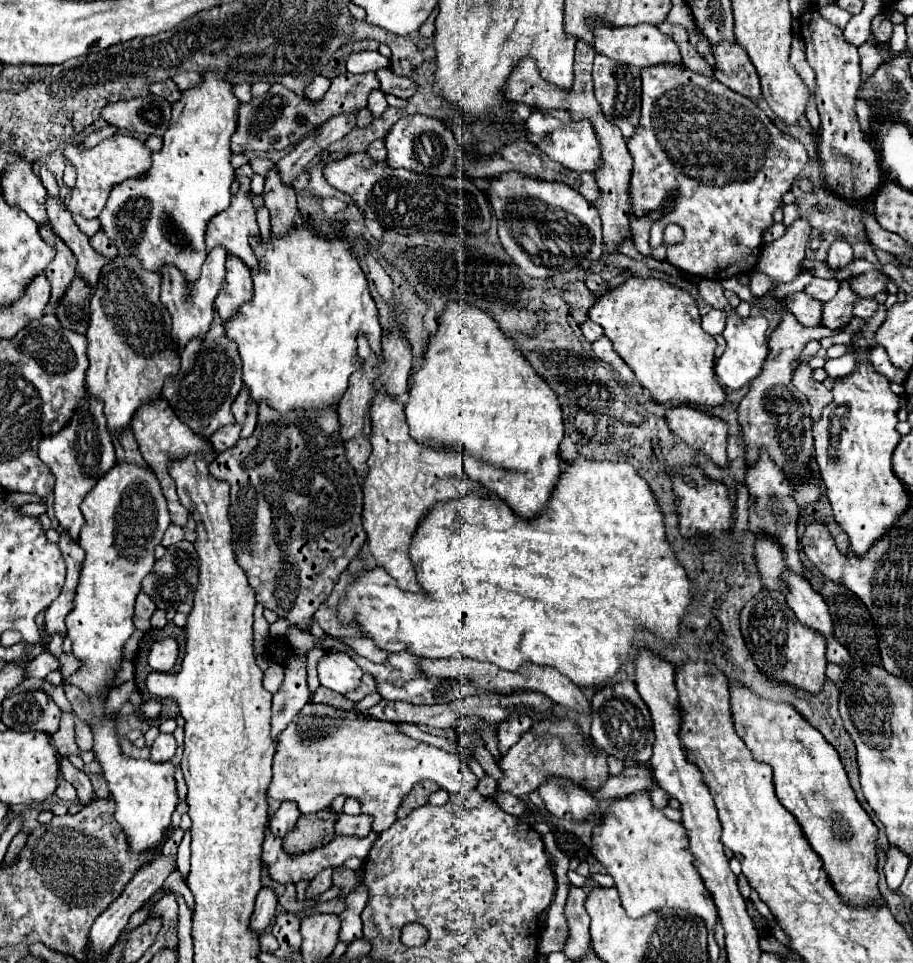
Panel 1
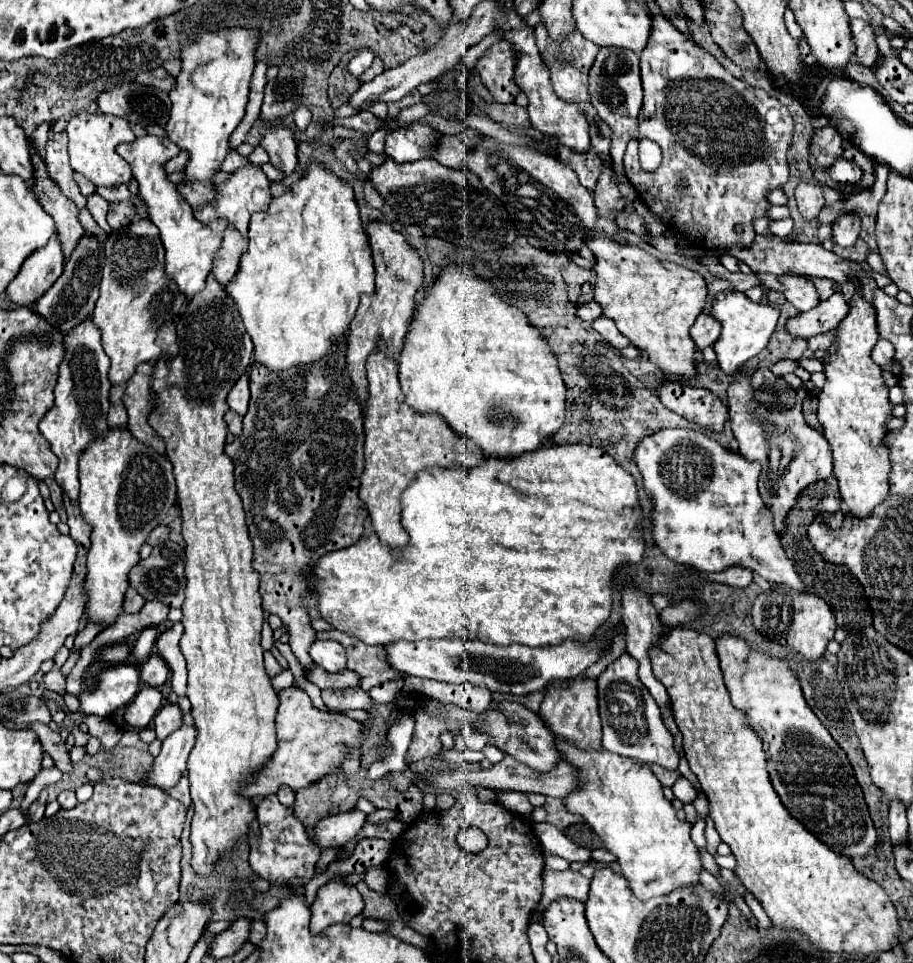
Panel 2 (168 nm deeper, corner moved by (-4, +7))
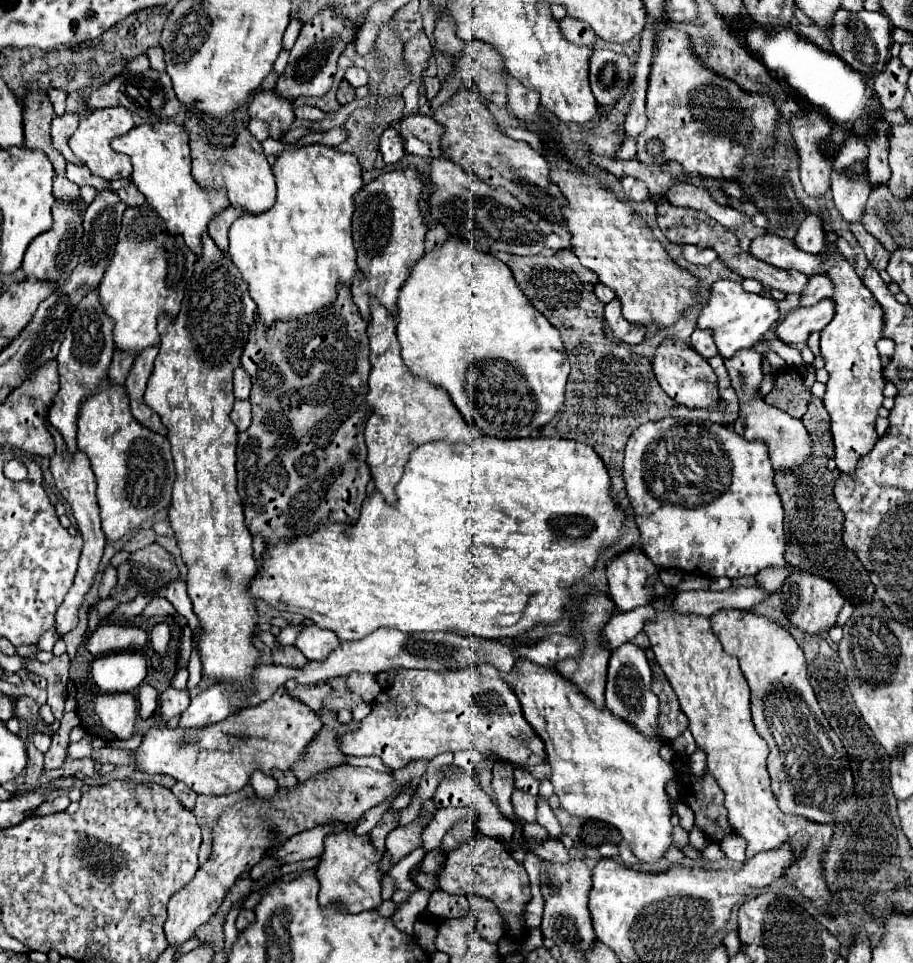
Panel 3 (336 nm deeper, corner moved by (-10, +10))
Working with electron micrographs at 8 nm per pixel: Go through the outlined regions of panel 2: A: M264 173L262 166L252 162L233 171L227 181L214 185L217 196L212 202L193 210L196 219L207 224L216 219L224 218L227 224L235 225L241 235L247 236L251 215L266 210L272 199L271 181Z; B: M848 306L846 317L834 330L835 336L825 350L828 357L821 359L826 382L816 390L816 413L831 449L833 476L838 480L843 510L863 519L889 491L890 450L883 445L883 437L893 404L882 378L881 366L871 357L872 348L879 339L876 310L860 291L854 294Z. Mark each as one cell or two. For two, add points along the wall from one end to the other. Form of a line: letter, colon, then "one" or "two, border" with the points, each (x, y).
A: one
B: one

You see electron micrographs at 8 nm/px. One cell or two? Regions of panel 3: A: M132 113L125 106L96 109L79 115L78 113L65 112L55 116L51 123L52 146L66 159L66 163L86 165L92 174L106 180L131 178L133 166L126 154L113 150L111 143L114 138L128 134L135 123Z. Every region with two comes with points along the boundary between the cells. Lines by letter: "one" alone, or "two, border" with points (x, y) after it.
A: two, border (81, 115), (68, 141), (71, 152), (81, 164)

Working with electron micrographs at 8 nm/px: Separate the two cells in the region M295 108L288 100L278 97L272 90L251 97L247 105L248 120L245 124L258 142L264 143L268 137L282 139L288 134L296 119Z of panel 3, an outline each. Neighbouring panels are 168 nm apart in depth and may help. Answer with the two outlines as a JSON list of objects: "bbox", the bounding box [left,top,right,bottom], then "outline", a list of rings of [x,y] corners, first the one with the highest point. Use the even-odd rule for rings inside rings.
[{"bbox":[247,90,296,139],"outline":[[[272,90],[251,97],[247,105],[248,119],[258,119],[269,127],[269,137],[282,139],[296,119],[295,108],[288,100],[278,97]]]},{"bbox":[245,119,269,143],"outline":[[[248,119],[245,122],[248,130],[258,142],[264,143],[269,137],[269,127],[258,119]]]}]

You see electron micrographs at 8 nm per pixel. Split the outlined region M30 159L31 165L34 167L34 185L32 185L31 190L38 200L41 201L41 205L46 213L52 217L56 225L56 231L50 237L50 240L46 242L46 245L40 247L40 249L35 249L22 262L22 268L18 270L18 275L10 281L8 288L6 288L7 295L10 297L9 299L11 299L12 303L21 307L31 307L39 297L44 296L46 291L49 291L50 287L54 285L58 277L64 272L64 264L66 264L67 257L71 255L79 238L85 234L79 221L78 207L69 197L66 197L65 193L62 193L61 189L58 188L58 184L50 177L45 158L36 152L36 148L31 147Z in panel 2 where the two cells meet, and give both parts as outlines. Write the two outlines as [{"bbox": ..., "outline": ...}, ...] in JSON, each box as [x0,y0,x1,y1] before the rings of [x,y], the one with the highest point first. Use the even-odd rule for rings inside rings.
[{"bbox":[30,148,85,257],"outline":[[[30,148],[31,165],[33,165],[34,185],[31,190],[41,201],[46,213],[56,225],[58,240],[64,256],[69,257],[79,238],[85,234],[79,221],[79,210],[73,201],[58,188],[58,184],[48,174],[45,158]]]},{"bbox":[6,231,67,307],"outline":[[[55,231],[46,245],[35,249],[22,262],[18,275],[6,288],[9,299],[18,306],[31,307],[62,275],[66,260],[67,257],[62,252],[62,246]]]}]

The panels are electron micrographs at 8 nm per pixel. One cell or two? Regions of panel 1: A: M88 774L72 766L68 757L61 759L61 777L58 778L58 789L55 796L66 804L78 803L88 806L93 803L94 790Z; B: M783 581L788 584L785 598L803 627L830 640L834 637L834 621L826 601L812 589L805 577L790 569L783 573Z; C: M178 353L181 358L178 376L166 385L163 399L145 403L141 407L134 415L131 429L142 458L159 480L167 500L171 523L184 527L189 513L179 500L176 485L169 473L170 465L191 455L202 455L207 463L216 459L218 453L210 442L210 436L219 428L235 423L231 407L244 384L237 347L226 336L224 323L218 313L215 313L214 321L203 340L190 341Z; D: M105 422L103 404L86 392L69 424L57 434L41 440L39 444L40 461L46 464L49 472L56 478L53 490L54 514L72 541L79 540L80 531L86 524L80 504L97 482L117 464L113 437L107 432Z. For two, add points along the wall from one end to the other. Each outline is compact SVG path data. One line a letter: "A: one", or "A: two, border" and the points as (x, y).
A: two, border (61, 777), (75, 789), (79, 801)
B: one
C: two, border (163, 399), (167, 401), (173, 413), (188, 427), (209, 439)
D: one

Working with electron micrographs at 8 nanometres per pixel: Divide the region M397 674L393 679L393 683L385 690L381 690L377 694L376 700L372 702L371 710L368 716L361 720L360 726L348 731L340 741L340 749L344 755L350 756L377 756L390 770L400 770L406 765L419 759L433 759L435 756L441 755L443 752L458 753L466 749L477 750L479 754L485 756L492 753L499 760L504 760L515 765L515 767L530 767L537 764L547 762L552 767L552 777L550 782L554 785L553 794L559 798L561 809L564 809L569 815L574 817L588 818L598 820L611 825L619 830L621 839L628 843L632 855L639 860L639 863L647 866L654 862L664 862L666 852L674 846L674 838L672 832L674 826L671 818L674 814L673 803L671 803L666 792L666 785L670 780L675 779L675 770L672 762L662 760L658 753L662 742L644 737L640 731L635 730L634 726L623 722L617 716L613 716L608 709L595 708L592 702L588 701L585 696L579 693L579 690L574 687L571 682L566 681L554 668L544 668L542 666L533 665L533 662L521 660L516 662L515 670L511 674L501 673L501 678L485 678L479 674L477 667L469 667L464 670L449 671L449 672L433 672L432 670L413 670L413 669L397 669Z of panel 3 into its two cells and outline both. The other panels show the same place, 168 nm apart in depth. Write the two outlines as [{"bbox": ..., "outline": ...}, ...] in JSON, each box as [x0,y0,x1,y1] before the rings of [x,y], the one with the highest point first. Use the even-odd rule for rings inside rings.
[{"bbox":[501,660,675,866],"outline":[[[521,660],[516,662],[511,674],[501,673],[501,679],[516,691],[524,718],[544,742],[546,762],[552,767],[550,782],[554,785],[553,794],[559,798],[561,809],[571,816],[598,820],[617,828],[621,839],[628,843],[632,855],[640,864],[647,866],[659,860],[664,862],[664,854],[674,846],[674,826],[670,820],[674,814],[674,804],[666,792],[666,785],[675,779],[675,770],[673,763],[662,760],[658,753],[662,742],[644,737],[634,726],[613,716],[608,709],[595,708],[554,668],[544,668]]]},{"bbox":[340,667,547,770],"outline":[[[477,667],[449,672],[432,670],[397,669],[393,683],[377,694],[372,702],[368,716],[361,720],[360,726],[348,731],[340,741],[344,755],[377,756],[390,770],[400,770],[419,759],[433,759],[443,752],[458,753],[466,749],[477,750],[485,756],[492,753],[515,767],[530,767],[547,761],[546,748],[542,738],[522,711],[516,691],[501,678],[485,678]]]}]

